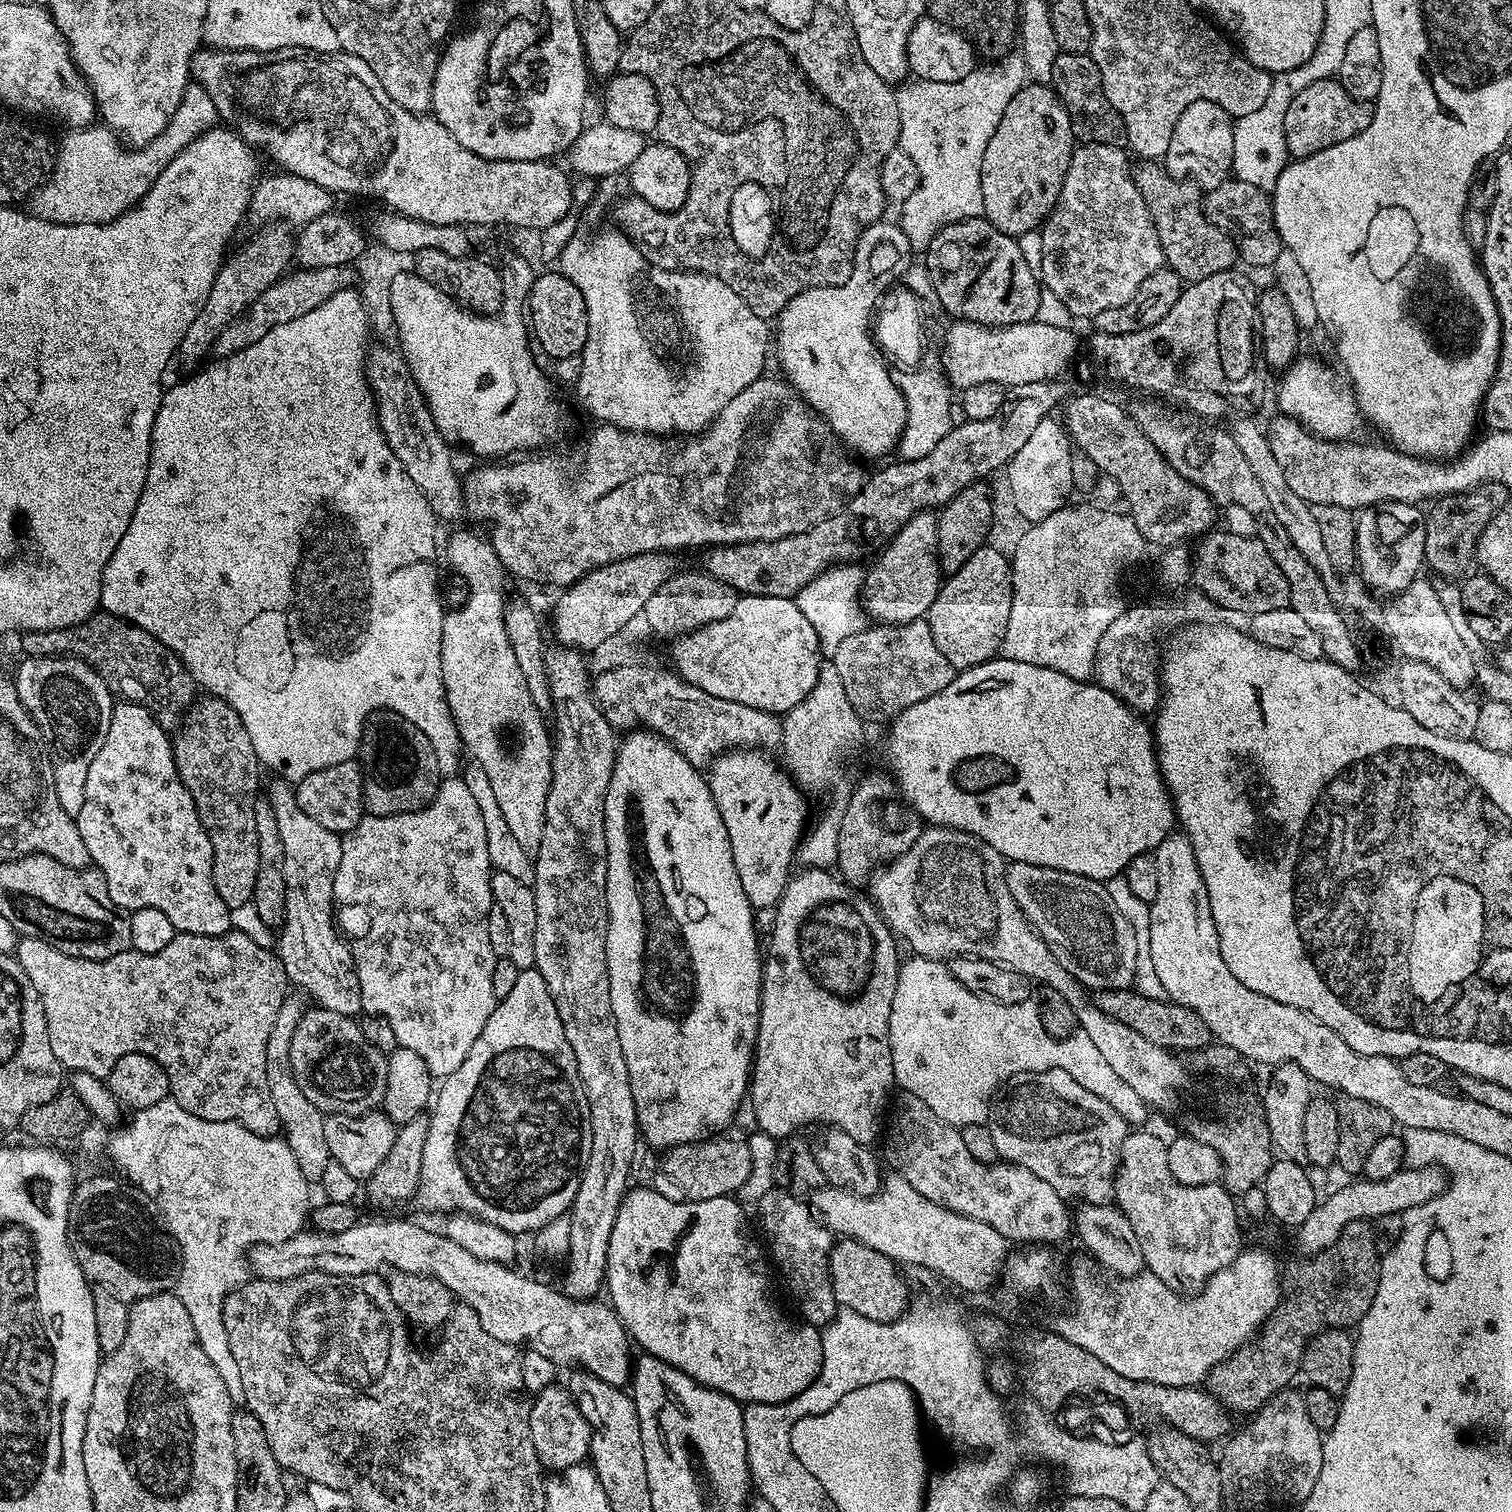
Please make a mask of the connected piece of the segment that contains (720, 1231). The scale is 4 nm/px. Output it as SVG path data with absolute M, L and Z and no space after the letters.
M636 1186L631 1191L636 1195L636 1292L620 1292L620 1301L617 1304L624 1304L624 1308L615 1308L621 1320L630 1322L627 1325L629 1337L637 1345L640 1343L647 1355L658 1357L662 1362L666 1362L670 1366L682 1370L690 1378L694 1378L697 1384L718 1390L732 1400L741 1401L745 1405L781 1404L787 1400L793 1400L795 1396L802 1394L802 1390L809 1388L820 1377L820 1371L824 1365L821 1329L817 1325L807 1322L795 1324L772 1301L772 1280L768 1277L770 1264L766 1259L765 1249L759 1239L756 1241L748 1233L748 1220L744 1217L744 1208L736 1201L736 1198L723 1196L709 1200L685 1200L683 1198L671 1200L670 1197L663 1196L662 1193L655 1192L652 1188Z

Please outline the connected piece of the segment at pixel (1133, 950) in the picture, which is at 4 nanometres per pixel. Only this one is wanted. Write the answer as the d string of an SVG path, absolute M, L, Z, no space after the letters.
M1017 860L1005 867L1004 881L1018 910L1046 942L1050 954L1085 989L1105 992L1133 987L1138 956L1134 930L1114 906L1114 898L1110 898L1101 881Z

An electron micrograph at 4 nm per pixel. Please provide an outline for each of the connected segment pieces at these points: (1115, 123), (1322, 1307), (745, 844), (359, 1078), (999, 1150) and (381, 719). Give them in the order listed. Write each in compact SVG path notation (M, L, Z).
M1059 52L1054 58L1050 87L1062 102L1072 123L1072 135L1080 144L1105 144L1118 148L1125 143L1124 123L1118 110L1110 106L1110 98L1106 98L1102 74L1091 55L1083 52Z
M1362 1220L1350 1222L1350 1226L1342 1230L1342 1234L1330 1247L1320 1249L1311 1258L1304 1258L1304 1261L1289 1276L1287 1273L1286 1287L1283 1289L1280 1304L1269 1316L1263 1328L1234 1355L1227 1356L1221 1364L1214 1366L1214 1370L1208 1374L1207 1387L1229 1413L1255 1414L1270 1397L1276 1395L1277 1392L1285 1391L1291 1385L1288 1383L1298 1376L1304 1351L1313 1336L1323 1332L1325 1328L1348 1330L1359 1325L1366 1310L1370 1310L1370 1302L1374 1302L1374 1294L1378 1290L1381 1253L1377 1252L1374 1246L1375 1237L1371 1223Z
M760 750L725 752L712 761L706 776L718 814L726 822L726 834L730 834L732 857L738 878L742 878L742 890L756 910L771 909L780 903L780 895L793 871L792 862L806 832L804 819L808 816L805 793L768 756L771 755Z
M319 1006L309 1007L290 1040L290 1066L302 1094L325 1114L363 1116L384 1103L388 1069L385 1053L366 1042L353 1017Z
M1051 1068L1041 1072L1013 1074L1009 1080L1004 1081L998 1095L993 1099L990 1119L986 1127L992 1131L996 1155L1001 1161L1022 1166L1026 1170L1030 1170L1030 1174L1038 1174L1038 1178L1042 1178L1042 1182L1048 1182L1065 1202L1076 1200L1075 1202L1085 1204L1106 1204L1115 1197L1116 1169L1120 1166L1120 1147L1128 1136L1130 1125L1124 1121L1122 1114L1118 1114L1118 1110L1114 1110L1114 1106L1110 1106L1110 1102L1098 1098L1098 1094L1090 1094L1090 1090L1086 1090L1086 1086L1082 1086L1082 1082L1074 1082L1074 1078L1070 1078L1070 1074L1066 1074L1066 1070Z
M381 710L364 725L358 763L364 770L364 806L374 816L422 810L440 789L438 754L430 738L395 712Z

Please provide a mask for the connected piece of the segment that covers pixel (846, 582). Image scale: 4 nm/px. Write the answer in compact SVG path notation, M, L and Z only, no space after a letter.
M856 562L847 566L833 566L827 568L822 574L818 574L806 586L802 586L800 593L794 597L798 610L806 614L810 626L814 626L814 634L818 634L820 651L825 657L832 657L850 638L850 634L858 634L869 627L870 620L862 607L862 589L864 587L863 567Z

